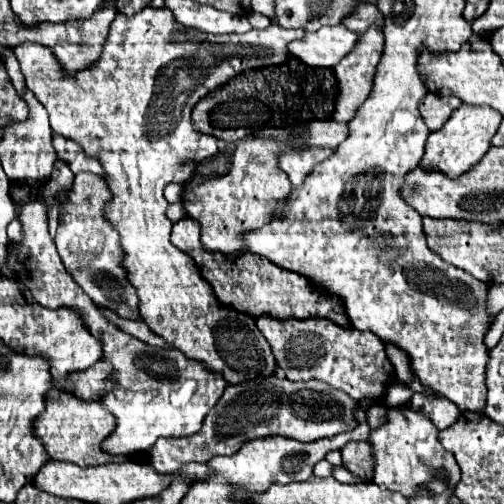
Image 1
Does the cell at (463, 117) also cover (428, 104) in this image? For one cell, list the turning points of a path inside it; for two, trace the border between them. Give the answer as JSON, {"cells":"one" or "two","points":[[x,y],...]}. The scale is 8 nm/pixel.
{"cells":"two","points":[[431,132],[442,129],[453,115],[453,112],[458,107],[461,107],[463,103]]}

